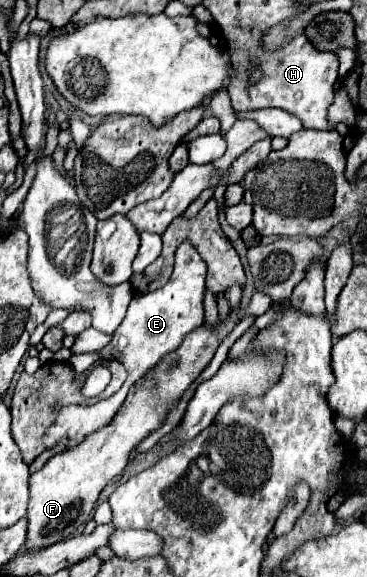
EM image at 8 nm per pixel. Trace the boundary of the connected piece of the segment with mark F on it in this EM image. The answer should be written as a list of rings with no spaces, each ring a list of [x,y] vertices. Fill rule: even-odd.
[[[206,326],[190,332],[178,350],[174,350],[162,364],[156,366],[152,378],[134,386],[116,414],[110,426],[90,434],[82,444],[74,444],[62,454],[54,454],[42,470],[30,476],[30,500],[28,500],[28,534],[26,548],[42,548],[66,540],[80,524],[88,520],[98,494],[102,488],[118,476],[128,464],[130,452],[146,438],[150,432],[158,430],[168,412],[176,408],[184,390],[200,376],[200,372],[210,364],[216,348],[220,346],[218,332]],[[170,358],[176,360],[176,366],[170,366]]]

